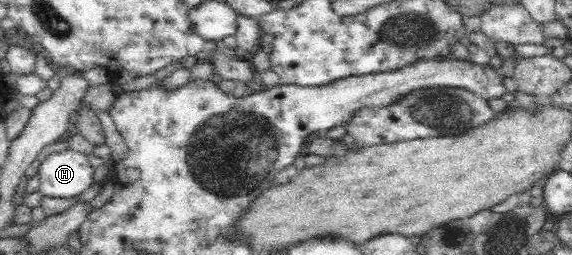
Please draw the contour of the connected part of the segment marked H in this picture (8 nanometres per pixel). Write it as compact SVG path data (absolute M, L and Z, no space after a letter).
M70 148L53 152L38 167L38 191L43 197L76 197L92 185L93 171L85 153Z

